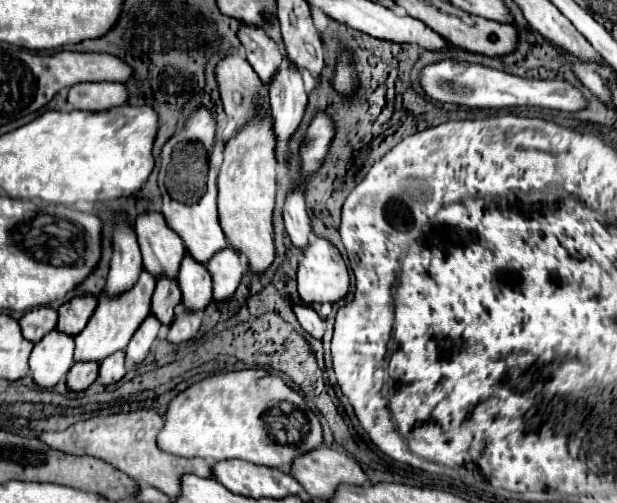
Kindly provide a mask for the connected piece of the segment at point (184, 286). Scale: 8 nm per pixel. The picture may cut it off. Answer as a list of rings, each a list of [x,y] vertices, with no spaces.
[[[185,251],[177,281],[183,293],[183,307],[187,307],[187,311],[203,311],[213,297],[213,281],[205,263],[199,263]]]

